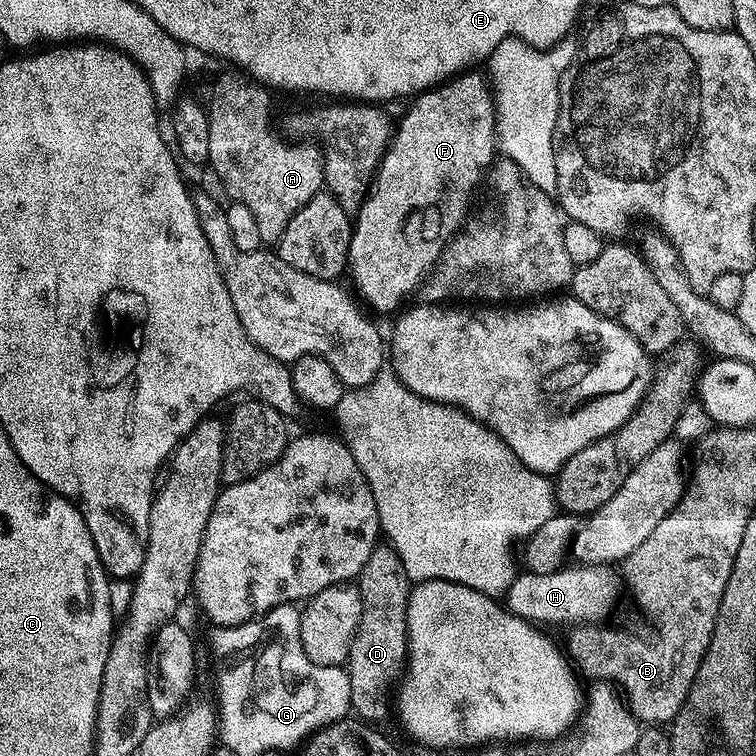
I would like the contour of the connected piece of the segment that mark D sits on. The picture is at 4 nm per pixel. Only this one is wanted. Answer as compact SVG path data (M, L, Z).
M377 546L366 558L366 566L362 566L358 577L358 587L362 594L362 618L358 630L354 634L354 642L350 646L350 654L346 661L346 671L350 678L350 698L352 712L361 721L376 722L388 716L388 695L393 695L392 683L401 679L408 659L408 594L410 581L398 554L390 546Z

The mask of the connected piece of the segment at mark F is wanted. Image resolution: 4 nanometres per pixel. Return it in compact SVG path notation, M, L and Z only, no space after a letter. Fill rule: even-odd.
M465 70L446 80L442 84L437 84L435 88L429 88L427 92L421 92L411 101L412 104L404 112L400 124L395 125L391 140L388 141L388 148L384 152L383 158L380 160L380 166L376 169L376 175L372 177L371 185L368 189L368 195L360 204L360 211L355 213L354 227L352 229L352 237L350 238L350 250L348 251L347 271L352 272L352 280L356 283L355 291L360 291L359 299L363 301L369 309L377 308L380 312L392 312L412 291L419 289L421 285L428 280L430 273L440 263L441 256L448 246L448 241L461 231L460 228L464 224L464 219L468 216L468 211L472 208L472 199L476 196L476 187L484 180L484 171L488 167L493 167L494 161L498 156L498 145L496 142L496 101L494 92L490 87L489 81L486 79L483 71Z

